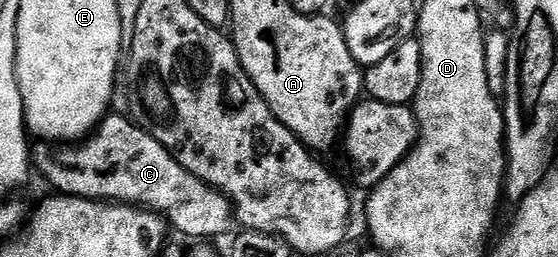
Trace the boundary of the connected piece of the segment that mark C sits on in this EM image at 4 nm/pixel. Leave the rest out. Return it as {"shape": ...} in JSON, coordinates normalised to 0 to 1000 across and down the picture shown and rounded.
{"shape":[[[192,440],[176,479],[172,502],[145,560],[127,564],[124,576],[97,576],[66,603],[65,661],[77,677],[102,751],[127,770],[165,770],[188,778],[199,794],[224,794],[256,817],[267,817],[289,840],[306,883],[312,879],[333,926],[348,934],[384,934],[405,891],[416,879],[416,790],[396,739],[385,739],[371,708],[360,708],[344,669],[332,661],[314,615],[305,603],[269,525],[267,502],[242,482],[220,444]]]}

